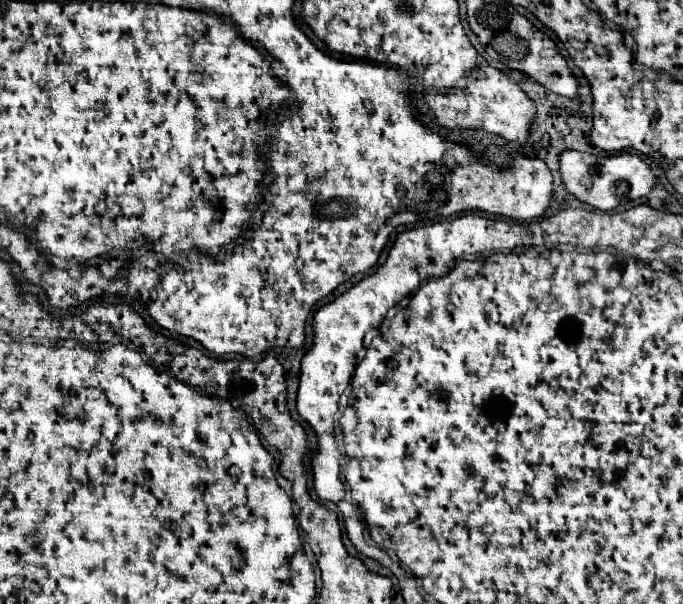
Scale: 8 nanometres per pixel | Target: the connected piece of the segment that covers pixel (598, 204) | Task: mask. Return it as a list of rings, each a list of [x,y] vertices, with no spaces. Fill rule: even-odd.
[[[564,151],[560,155],[560,175],[568,193],[600,211],[612,211],[618,203],[638,199],[650,193],[656,185],[652,169],[634,153],[620,155],[592,155],[582,151]]]

